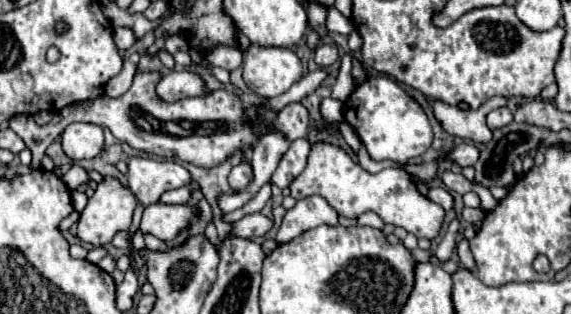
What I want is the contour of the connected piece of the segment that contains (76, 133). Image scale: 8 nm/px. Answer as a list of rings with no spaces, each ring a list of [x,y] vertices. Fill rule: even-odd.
[[[71,123],[61,133],[61,145],[69,159],[93,159],[103,149],[103,129],[93,123]]]

